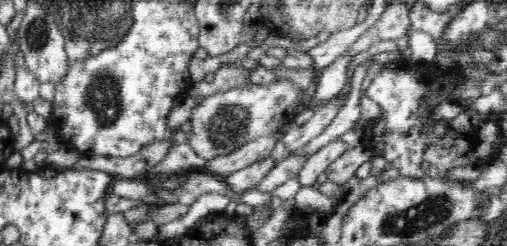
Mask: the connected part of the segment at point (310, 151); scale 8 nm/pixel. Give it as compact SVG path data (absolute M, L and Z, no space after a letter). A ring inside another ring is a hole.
M371 57L365 63L355 67L351 78L351 90L344 105L335 115L335 118L325 127L325 130L313 138L311 142L305 144L299 153L295 154L307 155L309 158L326 144L352 131L360 119L360 91L363 78L366 76L367 69L375 64L375 60L375 57Z

